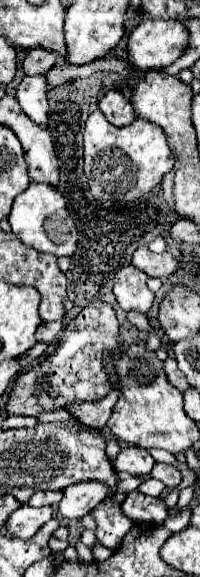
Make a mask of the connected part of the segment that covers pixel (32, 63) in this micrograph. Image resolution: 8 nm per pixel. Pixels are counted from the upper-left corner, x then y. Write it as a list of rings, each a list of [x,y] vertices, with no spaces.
[[[32,47],[24,59],[24,73],[36,75],[36,73],[48,73],[56,65],[58,55],[52,55],[52,51],[44,51],[42,47]]]

